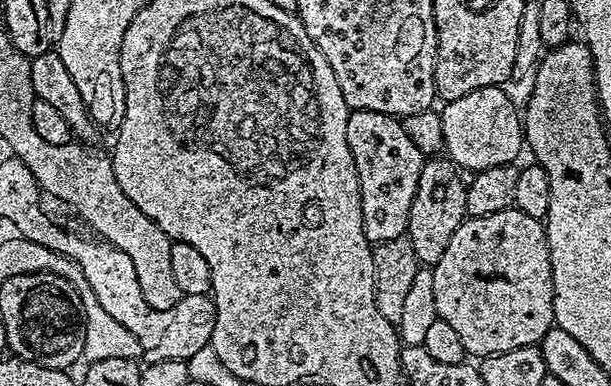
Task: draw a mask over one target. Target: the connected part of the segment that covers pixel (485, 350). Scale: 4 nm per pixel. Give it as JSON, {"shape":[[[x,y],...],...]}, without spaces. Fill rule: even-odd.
{"shape":[[[516,208],[505,210],[504,212],[492,212],[492,216],[480,216],[479,218],[467,218],[452,232],[452,240],[448,240],[448,248],[444,248],[444,256],[433,263],[434,279],[432,289],[436,291],[436,312],[458,335],[460,341],[464,343],[467,355],[476,356],[481,360],[489,354],[499,354],[500,352],[512,352],[512,348],[524,348],[525,346],[538,346],[542,338],[550,331],[554,325],[554,285],[552,284],[552,264],[550,263],[550,253],[548,252],[548,240],[546,239],[545,225],[539,219],[528,216]]]}

